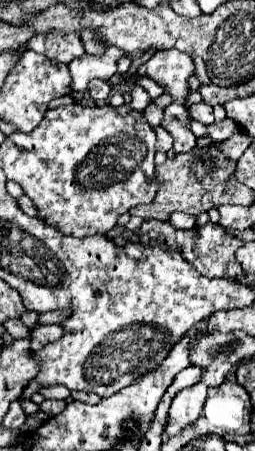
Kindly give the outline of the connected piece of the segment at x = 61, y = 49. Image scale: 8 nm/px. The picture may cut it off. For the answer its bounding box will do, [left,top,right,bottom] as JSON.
[24,31,84,63]

